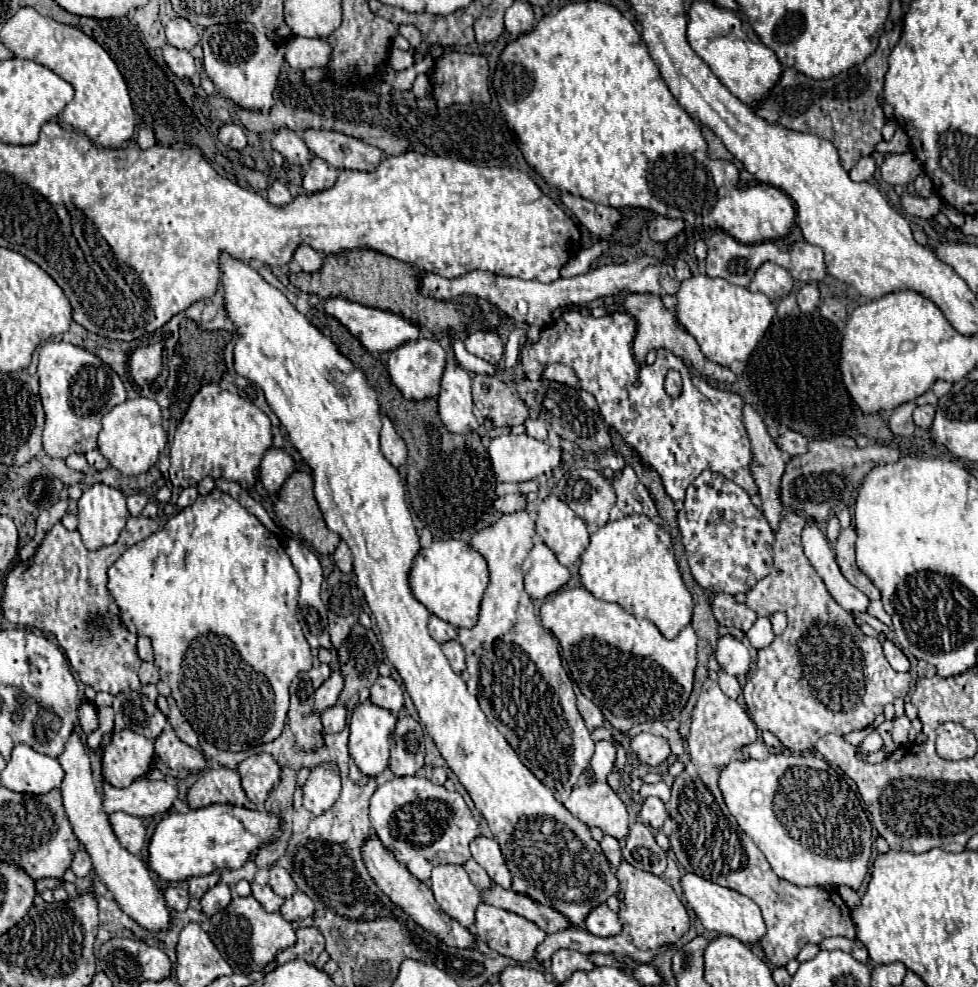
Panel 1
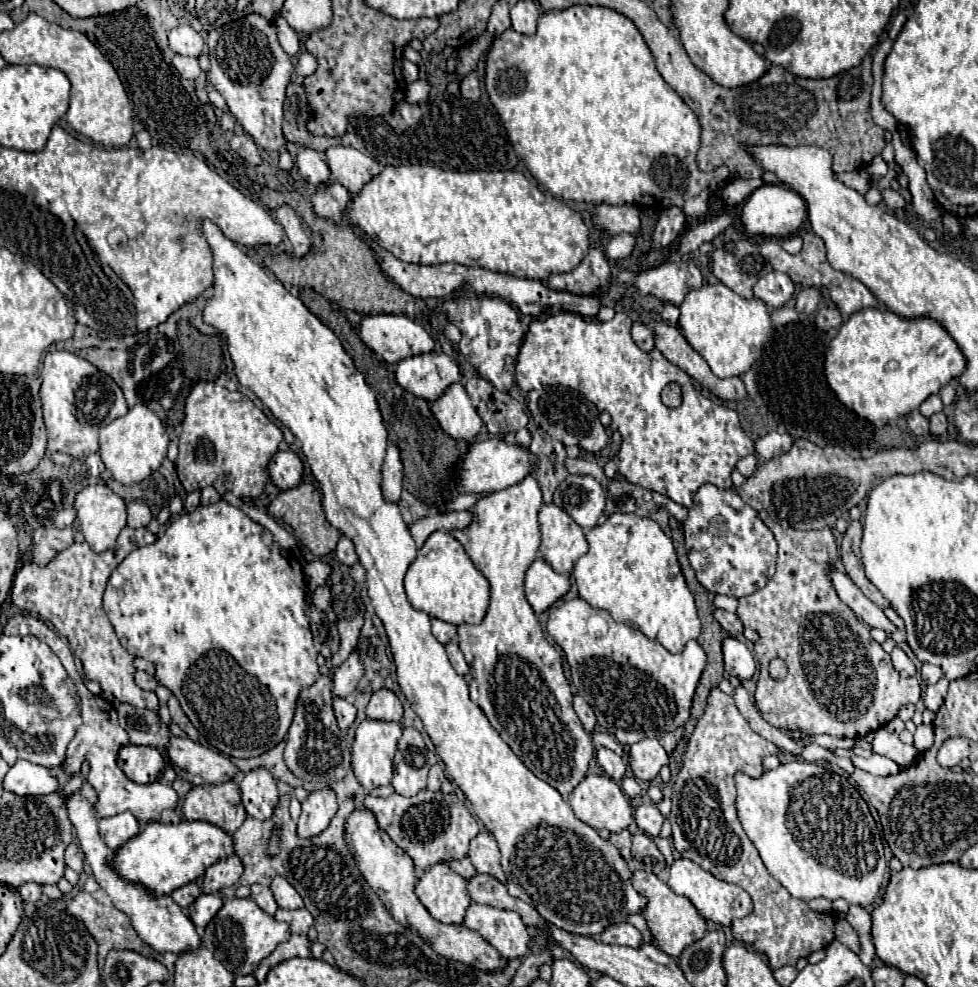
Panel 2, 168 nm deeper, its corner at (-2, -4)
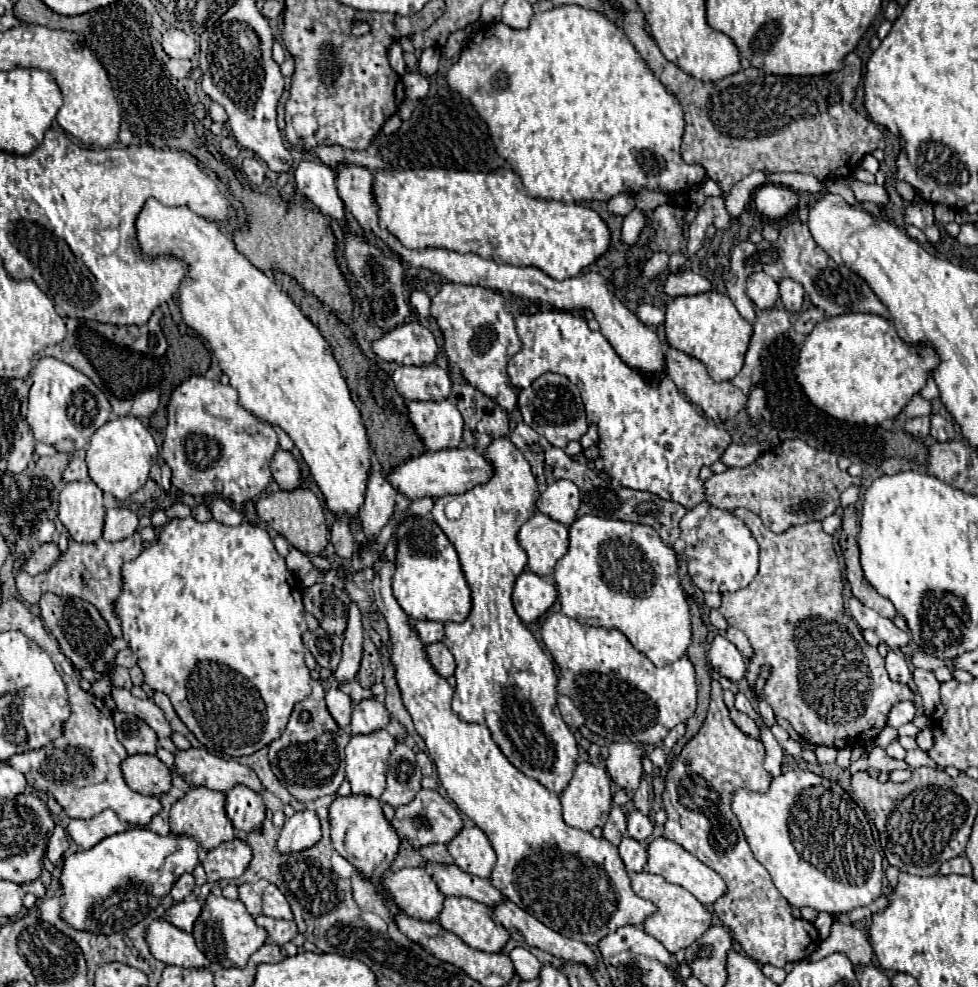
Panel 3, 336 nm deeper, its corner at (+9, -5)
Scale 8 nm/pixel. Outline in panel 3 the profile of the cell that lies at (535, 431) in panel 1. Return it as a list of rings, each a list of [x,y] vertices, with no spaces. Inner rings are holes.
[[[504,436],[492,440],[484,450],[486,460],[490,460],[494,474],[488,482],[474,486],[472,490],[458,495],[438,498],[432,508],[434,522],[444,530],[448,540],[454,544],[462,572],[466,570],[466,582],[472,590],[472,610],[468,618],[460,624],[446,622],[444,644],[456,660],[456,692],[452,700],[452,710],[464,722],[476,722],[488,726],[492,740],[504,752],[504,756],[526,776],[538,780],[554,794],[562,794],[572,778],[578,748],[574,734],[564,724],[556,706],[556,674],[550,656],[540,648],[532,632],[522,624],[512,606],[512,588],[516,578],[524,572],[526,552],[518,546],[516,534],[524,520],[534,514],[534,500],[538,498],[538,484],[530,470],[524,454]]]

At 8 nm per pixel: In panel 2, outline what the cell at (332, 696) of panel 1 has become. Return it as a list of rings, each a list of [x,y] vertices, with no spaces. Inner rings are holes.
[[[353,651],[349,659],[341,667],[335,667],[333,671],[333,689],[331,689],[333,697],[343,697],[343,699],[349,697],[355,691],[355,685],[361,679],[361,675],[363,675],[363,669],[361,669],[359,657]]]

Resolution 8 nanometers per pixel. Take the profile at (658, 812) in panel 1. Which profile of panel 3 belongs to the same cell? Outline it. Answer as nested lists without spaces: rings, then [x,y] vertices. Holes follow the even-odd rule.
[[[632,810],[628,814],[628,836],[630,838],[644,842],[652,834],[652,828],[654,828],[654,824],[650,822],[650,818],[640,814],[638,810]]]

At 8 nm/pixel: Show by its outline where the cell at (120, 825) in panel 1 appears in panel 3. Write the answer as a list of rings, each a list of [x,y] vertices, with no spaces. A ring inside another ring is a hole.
[[[104,810],[102,814],[90,820],[70,820],[68,834],[70,838],[84,850],[98,844],[102,838],[126,832],[128,824],[122,822],[112,810]]]

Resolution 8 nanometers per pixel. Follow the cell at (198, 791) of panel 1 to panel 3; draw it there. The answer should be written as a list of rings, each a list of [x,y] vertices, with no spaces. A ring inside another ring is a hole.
[[[192,788],[182,800],[178,800],[170,810],[170,830],[174,836],[192,836],[204,852],[214,850],[226,840],[234,838],[234,826],[224,810],[226,796],[222,792],[214,792],[208,788]]]

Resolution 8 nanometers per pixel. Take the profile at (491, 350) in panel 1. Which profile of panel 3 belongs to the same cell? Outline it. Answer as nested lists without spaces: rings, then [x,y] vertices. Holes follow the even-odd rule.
[[[446,282],[432,298],[430,314],[444,336],[444,350],[448,358],[460,366],[464,378],[476,390],[498,402],[506,412],[514,412],[518,408],[518,398],[510,386],[506,364],[518,350],[522,350],[522,340],[514,328],[510,300],[488,288]]]

